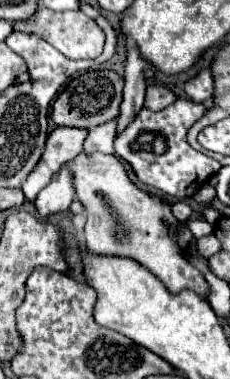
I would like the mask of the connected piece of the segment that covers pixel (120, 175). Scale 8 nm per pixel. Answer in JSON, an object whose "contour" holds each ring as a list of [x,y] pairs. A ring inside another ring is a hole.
{"contour":[[[90,154],[76,156],[72,162],[74,186],[78,200],[86,210],[86,248],[96,256],[120,256],[132,258],[144,264],[164,286],[178,294],[182,290],[194,290],[200,298],[208,298],[210,284],[200,274],[198,268],[190,264],[184,250],[178,246],[178,226],[180,222],[172,216],[170,202],[154,192],[136,186],[124,168],[124,164],[114,154]],[[168,220],[168,226],[162,224]]]}

